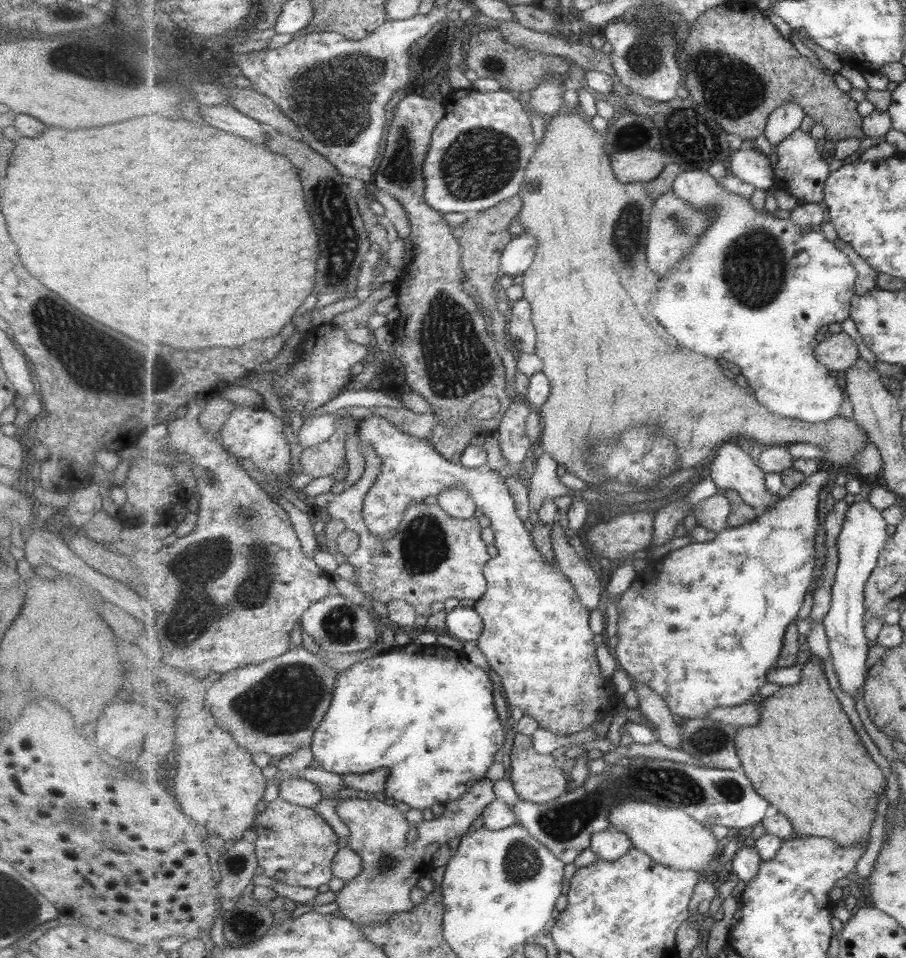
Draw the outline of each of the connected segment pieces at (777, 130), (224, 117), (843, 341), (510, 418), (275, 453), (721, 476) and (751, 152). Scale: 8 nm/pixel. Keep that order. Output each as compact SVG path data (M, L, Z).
M789 102L773 112L769 117L765 134L770 144L776 147L787 140L789 136L801 128L801 122L803 122L805 115L805 109L795 102Z
M202 105L197 118L205 120L207 124L221 128L225 132L233 132L243 138L257 140L264 144L266 142L267 128L264 124L239 112L233 105Z
M843 331L828 335L823 342L820 342L815 353L821 364L835 371L847 372L860 359L853 338Z
M520 400L513 401L497 428L501 456L506 459L508 467L513 469L518 468L519 464L527 458L529 448L533 448L525 426L529 412L532 412L530 407L525 406Z
M239 405L231 413L229 420L220 430L221 443L237 458L245 458L252 462L268 478L277 477L288 482L291 471L291 448L285 438L285 425L273 412L263 408Z
M740 442L723 443L717 448L709 469L709 477L715 481L719 488L724 488L726 491L736 490L747 504L757 508L760 513L770 509L773 505L776 505L777 501L782 499L782 496L774 496L768 491L766 487L766 473L761 470L760 465L756 461L753 461L753 458L744 450L744 446L741 446Z
M757 149L735 150L729 159L729 172L741 177L741 180L753 184L761 191L767 192L777 184L775 165L771 165L769 156Z

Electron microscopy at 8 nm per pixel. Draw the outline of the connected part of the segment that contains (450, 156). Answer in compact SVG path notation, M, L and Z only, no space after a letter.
M451 88L442 103L446 115L436 126L424 164L428 204L441 214L469 216L520 195L527 164L538 144L529 112L517 96L503 88L489 92Z

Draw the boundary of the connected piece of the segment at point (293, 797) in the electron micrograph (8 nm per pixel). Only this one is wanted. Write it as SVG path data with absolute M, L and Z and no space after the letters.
M291 777L280 782L280 797L291 804L313 808L324 799L321 789L306 778Z

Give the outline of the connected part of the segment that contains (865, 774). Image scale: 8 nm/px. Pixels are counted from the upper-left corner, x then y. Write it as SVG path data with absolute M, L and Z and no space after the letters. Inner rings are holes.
M809 661L804 664L800 681L793 686L784 686L775 692L773 695L767 698L758 699L758 703L761 708L761 721L757 725L741 727L738 729L736 746L738 756L741 758L742 768L744 773L752 780L754 787L757 789L761 796L764 796L773 807L777 808L779 812L785 814L795 829L795 835L797 837L825 837L827 840L837 841L846 847L852 847L853 845L859 845L860 847L866 847L867 840L869 840L868 832L875 822L875 807L877 806L877 794L883 792L887 793L888 776L881 771L881 768L873 762L873 758L867 754L867 750L863 747L857 732L853 729L853 724L849 720L849 716L843 712L841 708L841 702L839 698L835 696L835 692L829 688L829 682L827 682L827 676L823 668L815 662Z

